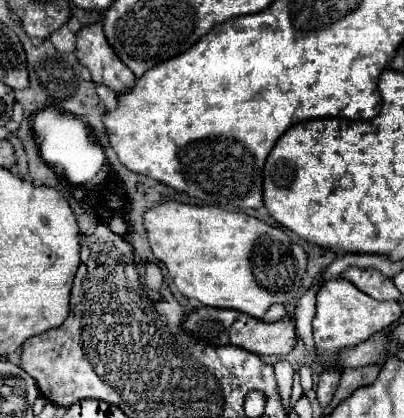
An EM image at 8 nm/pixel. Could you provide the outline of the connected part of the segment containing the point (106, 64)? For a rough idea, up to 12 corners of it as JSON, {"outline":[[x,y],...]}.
{"outline":[[101,22],[77,32],[93,82],[125,92],[135,74],[115,56]]}

